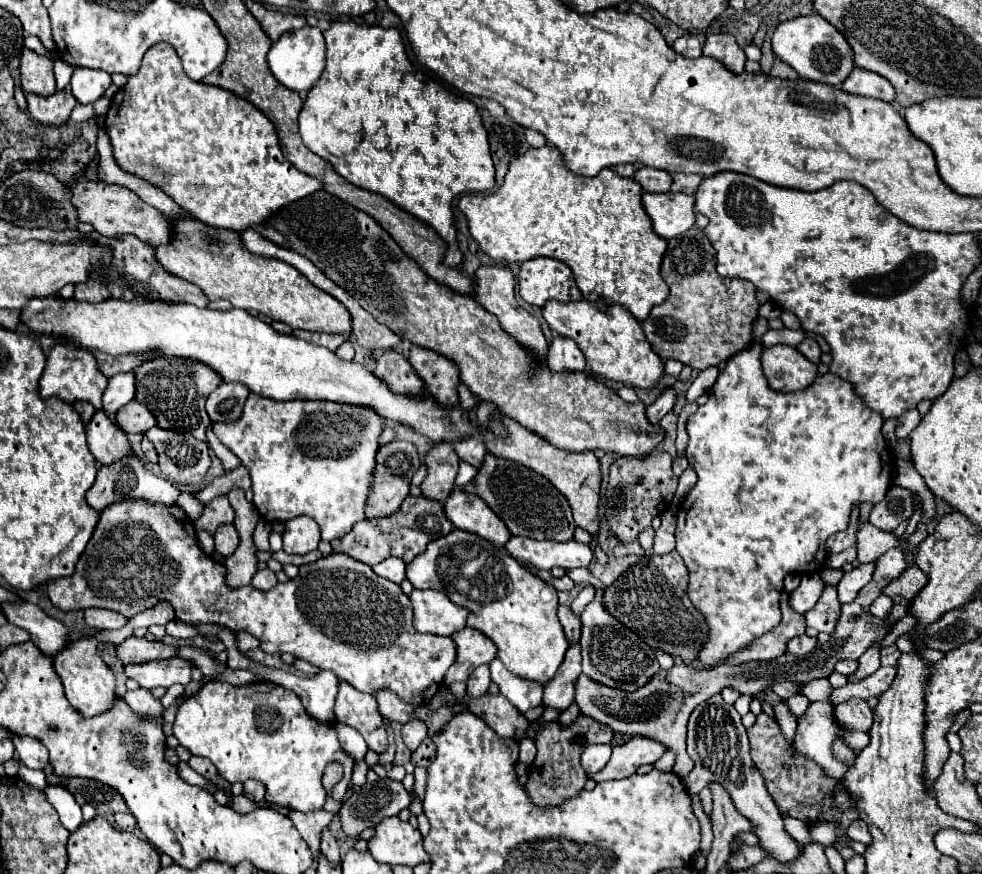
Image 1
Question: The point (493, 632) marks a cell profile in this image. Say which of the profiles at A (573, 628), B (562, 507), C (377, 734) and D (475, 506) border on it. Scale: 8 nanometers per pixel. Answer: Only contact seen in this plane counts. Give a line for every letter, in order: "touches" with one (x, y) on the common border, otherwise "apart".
A: touches (561, 626)
B: apart
C: apart
D: touches (480, 536)

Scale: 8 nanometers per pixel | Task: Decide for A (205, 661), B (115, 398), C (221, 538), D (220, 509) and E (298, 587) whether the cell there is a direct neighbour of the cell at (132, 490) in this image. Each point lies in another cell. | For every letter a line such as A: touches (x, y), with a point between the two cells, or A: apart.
A: apart
B: apart
C: apart
D: apart
E: touches (140, 498)

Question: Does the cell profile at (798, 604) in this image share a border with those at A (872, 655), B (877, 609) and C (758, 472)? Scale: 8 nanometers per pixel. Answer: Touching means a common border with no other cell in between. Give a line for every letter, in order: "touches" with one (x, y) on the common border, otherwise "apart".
A: apart
B: apart
C: touches (809, 572)

